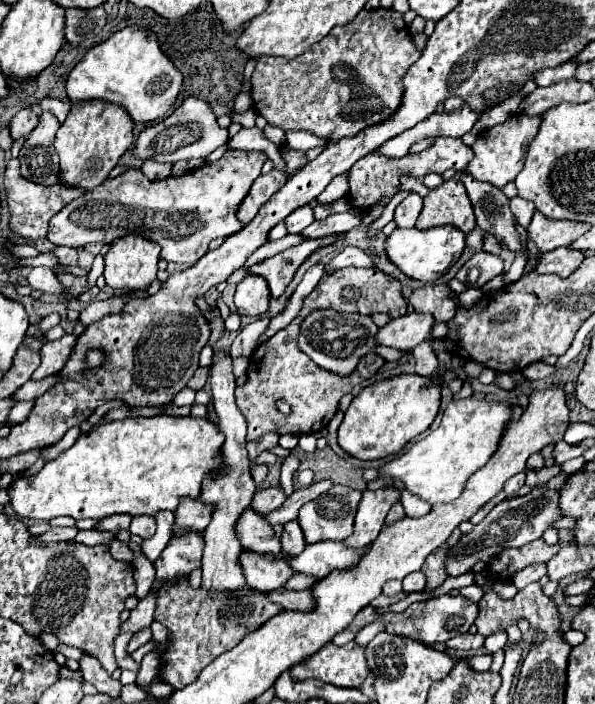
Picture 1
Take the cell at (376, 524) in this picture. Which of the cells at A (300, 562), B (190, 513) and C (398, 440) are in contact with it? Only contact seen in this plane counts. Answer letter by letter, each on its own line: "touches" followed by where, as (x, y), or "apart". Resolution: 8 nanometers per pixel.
A: touches (355, 548)
B: apart
C: apart

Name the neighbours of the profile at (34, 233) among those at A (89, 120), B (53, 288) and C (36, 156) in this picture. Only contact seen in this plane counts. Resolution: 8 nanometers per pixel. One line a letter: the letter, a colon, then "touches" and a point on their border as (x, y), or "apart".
A: touches (73, 186)
B: apart
C: touches (30, 179)

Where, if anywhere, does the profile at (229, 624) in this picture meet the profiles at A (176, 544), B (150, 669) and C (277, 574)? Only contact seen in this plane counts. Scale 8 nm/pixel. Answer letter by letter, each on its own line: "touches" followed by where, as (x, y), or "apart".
A: touches (175, 579)
B: touches (158, 665)
C: touches (255, 589)

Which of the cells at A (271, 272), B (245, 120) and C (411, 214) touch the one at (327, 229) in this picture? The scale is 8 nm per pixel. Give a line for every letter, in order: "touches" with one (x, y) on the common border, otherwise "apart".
A: touches (321, 237)
B: apart
C: apart

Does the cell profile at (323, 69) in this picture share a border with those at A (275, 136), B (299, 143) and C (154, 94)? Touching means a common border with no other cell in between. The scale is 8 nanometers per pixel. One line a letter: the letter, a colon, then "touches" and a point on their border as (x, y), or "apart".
A: touches (277, 125)
B: touches (309, 131)
C: apart

